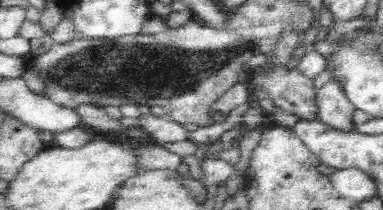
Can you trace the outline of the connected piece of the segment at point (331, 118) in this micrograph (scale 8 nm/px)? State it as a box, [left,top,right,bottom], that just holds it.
[316,80,355,132]

